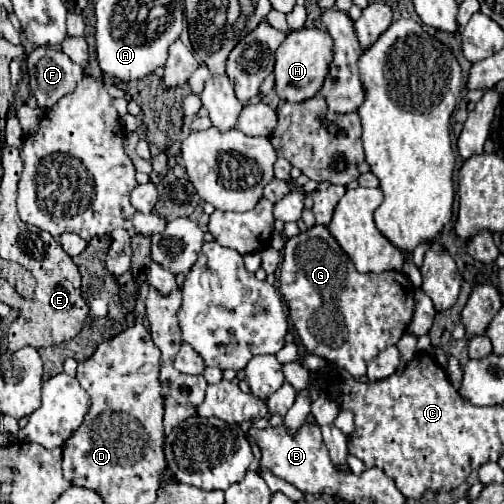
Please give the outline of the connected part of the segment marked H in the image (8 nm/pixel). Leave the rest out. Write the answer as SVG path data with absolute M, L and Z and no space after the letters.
M300 28L288 32L286 40L280 44L276 52L276 94L286 102L302 102L318 94L324 84L328 66L332 62L332 38L326 30L320 28Z

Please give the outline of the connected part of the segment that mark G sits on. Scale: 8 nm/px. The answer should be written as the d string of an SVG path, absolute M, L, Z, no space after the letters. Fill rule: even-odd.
M316 224L306 232L300 232L298 236L286 240L278 282L280 294L288 306L290 322L306 350L344 368L354 378L366 374L366 366L370 364L370 360L374 360L380 350L386 350L388 342L390 346L394 346L400 340L400 336L408 330L414 314L414 286L404 272L358 272L350 256L340 248L336 238L322 224Z

